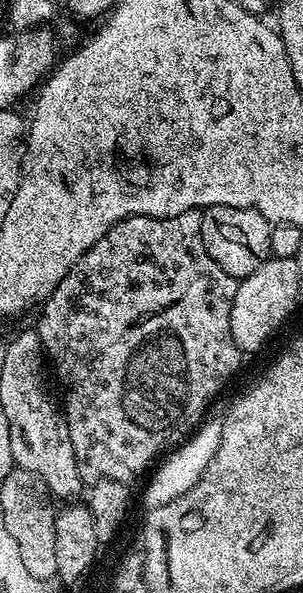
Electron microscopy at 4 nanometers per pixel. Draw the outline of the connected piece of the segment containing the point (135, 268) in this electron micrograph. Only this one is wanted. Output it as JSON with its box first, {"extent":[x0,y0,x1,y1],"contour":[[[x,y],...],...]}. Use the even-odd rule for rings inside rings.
{"extent":[34,209,242,486],"contour":[[[191,209],[173,217],[128,217],[125,221],[116,222],[110,227],[108,233],[102,235],[80,256],[78,263],[70,267],[62,283],[58,283],[58,287],[54,287],[51,295],[39,306],[40,318],[34,325],[34,332],[40,337],[40,346],[43,347],[51,368],[52,365],[56,368],[56,373],[64,384],[62,412],[68,419],[68,430],[70,439],[74,443],[74,455],[78,463],[80,479],[85,486],[95,485],[102,477],[132,483],[135,477],[142,476],[144,472],[147,474],[153,468],[157,458],[169,446],[180,445],[196,432],[205,416],[204,408],[207,407],[208,400],[235,375],[236,368],[242,360],[240,349],[234,343],[230,331],[230,307],[234,303],[237,284],[237,278],[222,271],[222,267],[218,267],[218,263],[210,259],[202,243],[200,213]]]}

